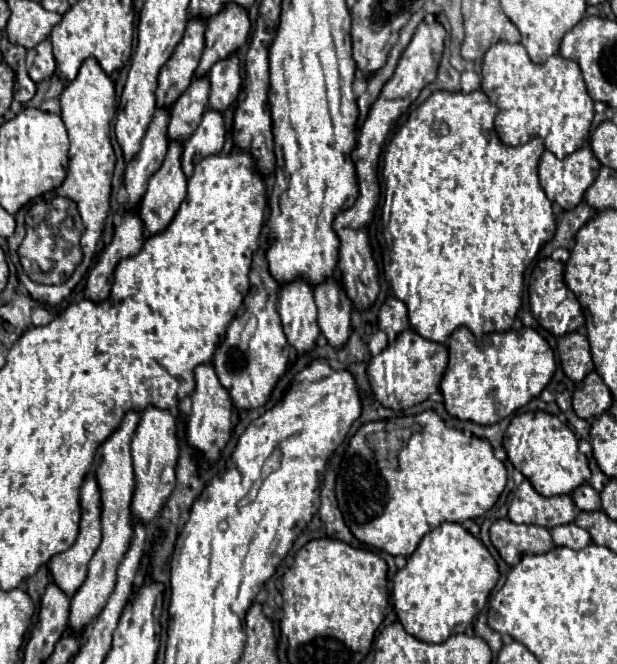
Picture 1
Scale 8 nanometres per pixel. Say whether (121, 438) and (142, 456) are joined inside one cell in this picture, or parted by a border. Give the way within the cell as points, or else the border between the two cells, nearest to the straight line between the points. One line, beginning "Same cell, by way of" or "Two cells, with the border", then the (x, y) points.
Two cells, with the border (134, 523), (131, 504), (135, 489), (135, 475), (131, 442), (140, 420), (140, 413)

